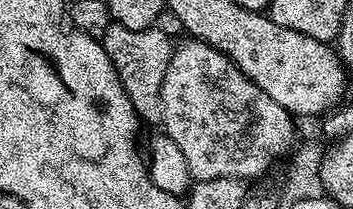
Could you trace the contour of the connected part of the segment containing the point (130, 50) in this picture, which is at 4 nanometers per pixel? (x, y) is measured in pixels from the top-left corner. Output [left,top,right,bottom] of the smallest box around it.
[103,23,171,122]

